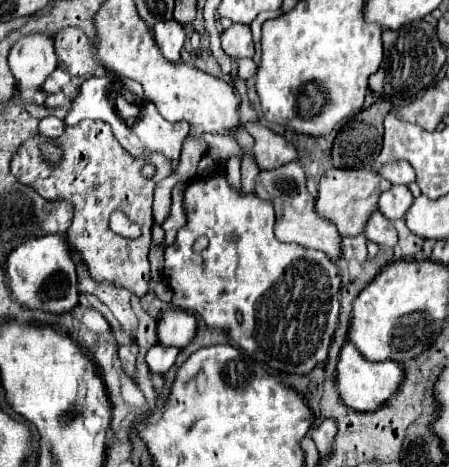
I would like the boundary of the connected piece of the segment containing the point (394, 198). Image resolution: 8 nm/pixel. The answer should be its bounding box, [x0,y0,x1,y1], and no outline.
[379,186,413,220]

